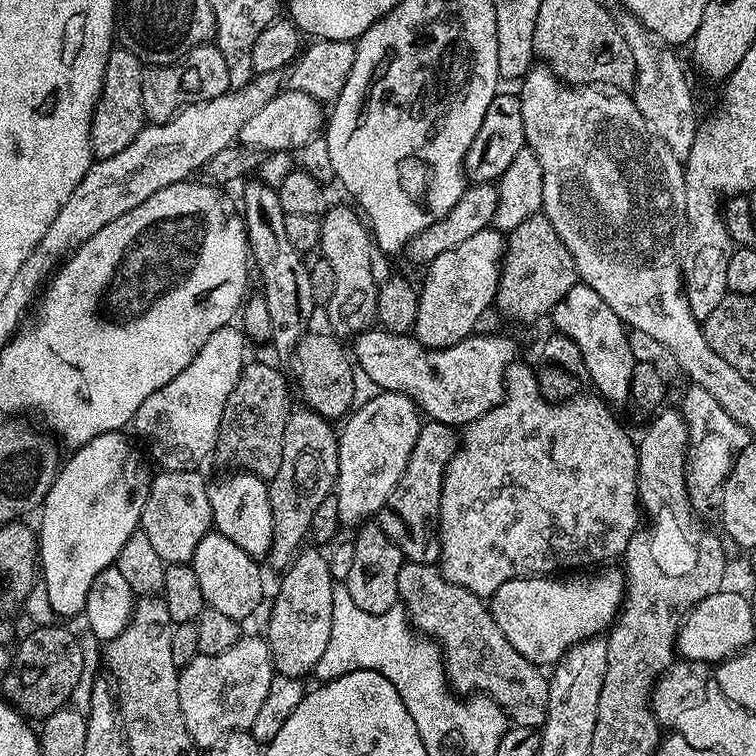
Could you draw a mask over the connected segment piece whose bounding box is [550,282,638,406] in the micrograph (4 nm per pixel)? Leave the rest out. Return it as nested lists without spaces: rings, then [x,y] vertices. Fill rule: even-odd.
[[[577,282],[573,288],[562,297],[551,310],[550,320],[556,323],[555,331],[561,336],[568,336],[572,340],[573,346],[582,354],[582,362],[588,371],[588,380],[593,384],[595,391],[609,405],[617,406],[623,400],[629,399],[632,390],[632,371],[638,367],[635,360],[630,354],[630,342],[628,341],[628,332],[626,325],[620,321],[618,314],[614,314],[614,310],[610,310],[610,306],[606,306],[606,302],[602,302],[602,298],[596,291],[590,290],[590,286],[583,282]]]

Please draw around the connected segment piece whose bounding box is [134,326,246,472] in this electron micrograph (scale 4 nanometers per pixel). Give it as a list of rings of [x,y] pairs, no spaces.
[[[239,327],[214,330],[190,366],[166,382],[162,390],[154,390],[154,394],[138,406],[134,429],[163,471],[190,472],[199,469],[199,464],[208,455],[213,455],[216,437],[220,434],[222,410],[230,398],[230,390],[238,386],[238,378],[246,363],[244,344],[246,337]]]

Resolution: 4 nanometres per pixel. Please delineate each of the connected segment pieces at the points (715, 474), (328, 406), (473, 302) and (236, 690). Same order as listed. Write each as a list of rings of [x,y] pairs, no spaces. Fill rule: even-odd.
[[[688,386],[678,411],[688,427],[688,457],[684,467],[688,500],[697,513],[705,514],[717,507],[718,482],[727,477],[733,459],[747,446],[750,437],[748,431],[734,422],[734,418],[730,418],[730,414],[726,414],[726,410],[722,410],[722,406],[718,406],[718,402],[714,402],[714,398],[710,398],[710,394],[701,388]]]
[[[315,330],[309,331],[296,345],[296,384],[300,387],[300,396],[307,407],[323,416],[329,422],[339,421],[349,415],[353,407],[352,372],[353,361],[339,339],[335,335],[323,336]],[[340,343],[340,344],[339,344]],[[345,352],[345,353],[344,353]],[[340,416],[340,417],[339,417]]]
[[[489,226],[483,228],[474,238],[466,238],[454,250],[446,250],[438,254],[426,268],[428,273],[424,276],[424,289],[420,288],[417,302],[417,316],[414,327],[414,335],[417,342],[426,348],[449,348],[458,342],[462,342],[467,336],[477,331],[476,323],[484,316],[484,311],[493,307],[496,299],[496,291],[499,288],[501,261],[506,251],[505,233]]]
[[[241,635],[240,640],[230,650],[222,650],[222,654],[213,656],[196,656],[188,664],[179,669],[178,702],[182,702],[182,714],[186,718],[186,730],[196,744],[197,749],[215,748],[221,740],[234,732],[251,729],[258,709],[270,690],[270,682],[274,675],[272,655],[268,649],[267,639],[263,635]]]

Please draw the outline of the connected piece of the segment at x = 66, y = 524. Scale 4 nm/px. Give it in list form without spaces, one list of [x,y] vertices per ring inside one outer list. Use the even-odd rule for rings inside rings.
[[[123,431],[107,432],[106,434],[98,434],[90,442],[86,442],[80,448],[75,449],[71,453],[72,457],[63,461],[62,467],[57,471],[56,480],[50,486],[50,490],[46,494],[42,507],[39,509],[38,517],[40,516],[40,528],[38,527],[38,547],[40,549],[39,571],[42,573],[42,588],[47,593],[49,604],[52,606],[55,615],[76,616],[79,617],[84,611],[87,604],[87,595],[90,588],[94,584],[94,580],[98,574],[102,574],[108,567],[115,565],[119,558],[119,552],[128,543],[129,538],[138,531],[140,527],[140,515],[144,509],[144,503],[148,497],[148,485],[150,483],[150,472],[144,469],[144,464],[140,461],[140,456],[136,453],[136,448],[130,441],[124,437]]]

